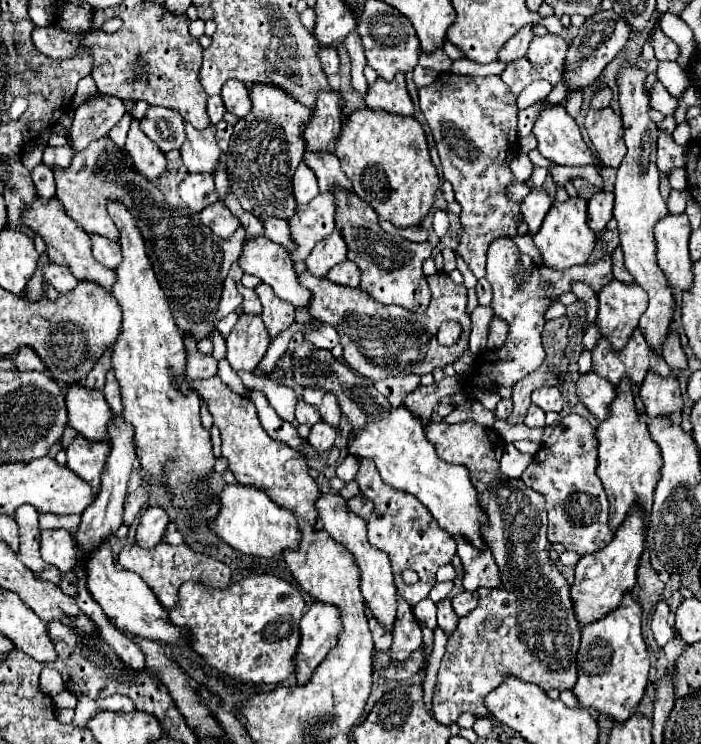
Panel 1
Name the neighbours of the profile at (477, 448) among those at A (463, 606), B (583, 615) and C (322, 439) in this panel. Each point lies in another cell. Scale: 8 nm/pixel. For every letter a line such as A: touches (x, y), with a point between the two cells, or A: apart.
A: touches (474, 608)
B: touches (573, 608)
C: apart

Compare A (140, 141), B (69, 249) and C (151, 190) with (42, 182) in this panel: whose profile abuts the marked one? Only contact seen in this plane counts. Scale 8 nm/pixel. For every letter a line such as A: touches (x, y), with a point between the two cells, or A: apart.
A: apart
B: touches (44, 200)
C: touches (54, 182)

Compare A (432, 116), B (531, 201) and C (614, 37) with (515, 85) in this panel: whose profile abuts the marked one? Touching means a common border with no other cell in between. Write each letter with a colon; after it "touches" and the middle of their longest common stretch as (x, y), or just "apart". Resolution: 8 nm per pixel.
A: touches (507, 86)
B: apart
C: touches (564, 61)

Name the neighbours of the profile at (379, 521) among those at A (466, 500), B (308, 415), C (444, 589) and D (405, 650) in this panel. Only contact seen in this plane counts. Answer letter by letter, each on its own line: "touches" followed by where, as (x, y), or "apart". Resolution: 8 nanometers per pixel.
A: touches (409, 494)
B: apart
C: touches (431, 589)
D: touches (405, 601)

